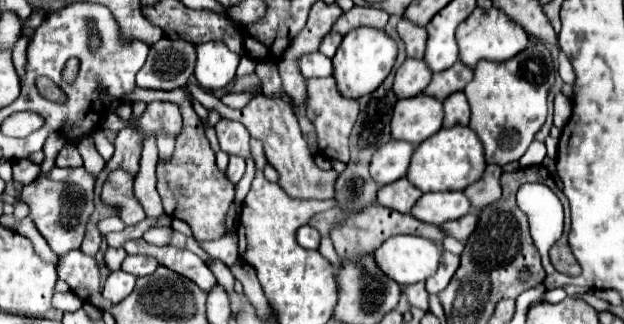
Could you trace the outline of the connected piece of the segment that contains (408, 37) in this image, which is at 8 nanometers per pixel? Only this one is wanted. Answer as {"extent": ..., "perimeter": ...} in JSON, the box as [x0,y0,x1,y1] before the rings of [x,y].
{"extent":[398,20,426,58],"perimeter":[[[408,20],[398,22],[398,36],[402,38],[406,46],[406,54],[410,58],[422,58],[424,56],[424,46],[426,46],[426,28],[420,28]]]}

